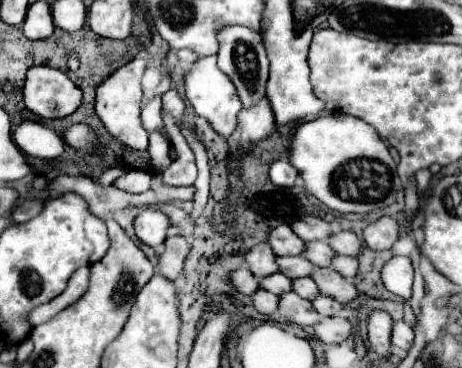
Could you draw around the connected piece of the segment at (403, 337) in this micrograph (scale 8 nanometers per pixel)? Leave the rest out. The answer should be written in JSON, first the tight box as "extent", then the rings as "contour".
{"extent":[391,322,413,350],"contour":[[[395,322],[391,340],[393,340],[393,346],[409,350],[413,346],[413,328],[409,324],[405,324],[405,322]]]}

